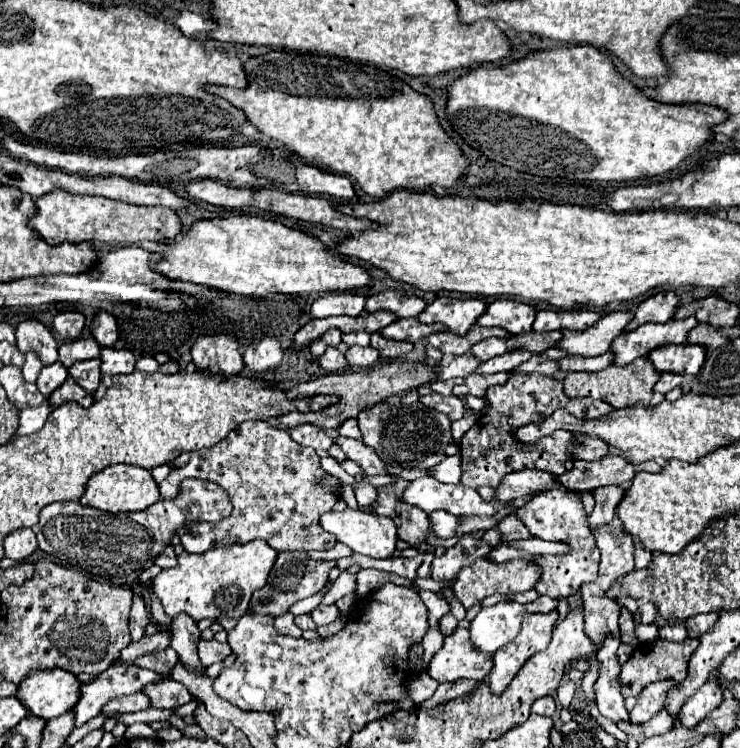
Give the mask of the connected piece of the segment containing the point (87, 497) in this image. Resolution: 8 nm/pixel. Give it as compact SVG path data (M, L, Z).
M114 464L114 466L108 466L106 470L94 474L86 484L84 496L80 498L80 502L84 506L92 506L92 508L98 508L104 512L140 512L158 500L160 500L158 484L150 476L150 472L144 468L128 466L128 464Z

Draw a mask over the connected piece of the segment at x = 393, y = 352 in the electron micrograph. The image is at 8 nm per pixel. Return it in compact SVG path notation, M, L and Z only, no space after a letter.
M378 332L372 334L372 344L370 346L376 348L382 358L392 358L392 360L412 352L412 344L410 342L398 342L398 340L382 338L382 334L378 334Z

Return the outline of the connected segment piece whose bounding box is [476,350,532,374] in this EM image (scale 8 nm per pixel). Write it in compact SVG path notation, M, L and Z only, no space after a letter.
M514 350L514 352L506 352L502 356L496 356L496 358L490 358L486 362L482 362L482 366L476 370L476 372L510 372L514 368L518 368L522 362L526 362L532 354L526 352L526 350Z

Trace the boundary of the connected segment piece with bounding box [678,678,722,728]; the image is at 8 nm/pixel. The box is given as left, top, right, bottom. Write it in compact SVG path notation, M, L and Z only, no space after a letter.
M710 678L710 682L706 682L706 686L702 686L702 690L698 690L698 694L694 694L694 698L688 698L684 702L682 710L678 712L680 724L684 728L694 728L720 702L722 702L722 688L716 678Z

